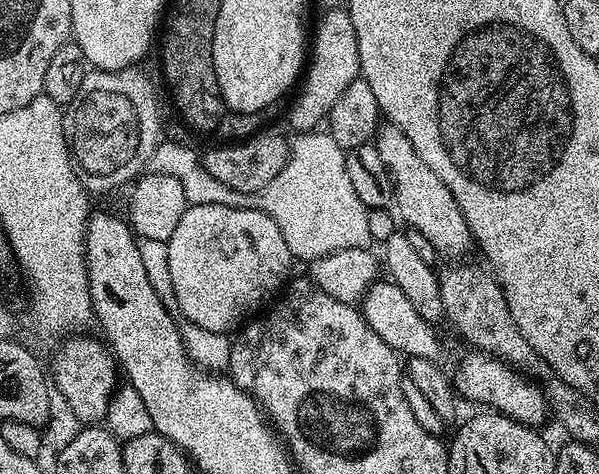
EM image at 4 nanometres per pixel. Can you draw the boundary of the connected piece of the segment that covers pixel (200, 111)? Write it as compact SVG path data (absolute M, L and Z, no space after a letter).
M168 18L161 31L161 43L163 39L163 75L167 78L167 83L171 86L171 95L175 98L175 107L179 110L179 115L195 131L215 131L219 127L220 140L228 144L237 143L258 135L264 130L269 117L267 111L258 111L248 115L236 115L225 113L221 89L217 85L217 73L213 65L213 29L214 22L207 23L178 23L177 20Z

